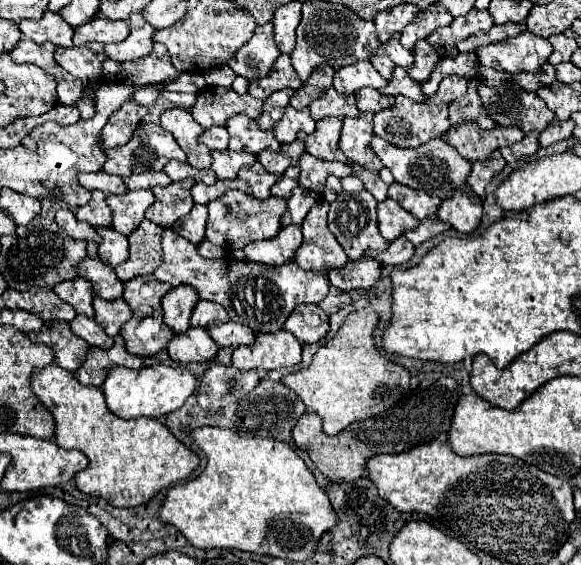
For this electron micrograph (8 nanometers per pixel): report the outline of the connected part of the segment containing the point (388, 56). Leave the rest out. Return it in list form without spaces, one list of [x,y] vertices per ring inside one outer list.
[[[392,36],[390,44],[382,44],[380,50],[378,50],[378,54],[372,56],[370,62],[380,72],[380,76],[384,76],[386,80],[390,80],[392,70],[396,66],[402,66],[402,68],[408,70],[414,64],[414,54],[400,44],[398,36]]]

